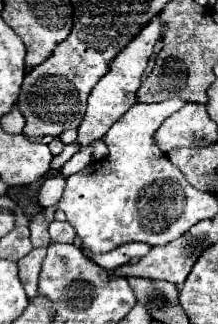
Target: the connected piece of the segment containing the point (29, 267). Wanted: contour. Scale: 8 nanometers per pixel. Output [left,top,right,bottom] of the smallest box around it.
[19,247,47,299]

